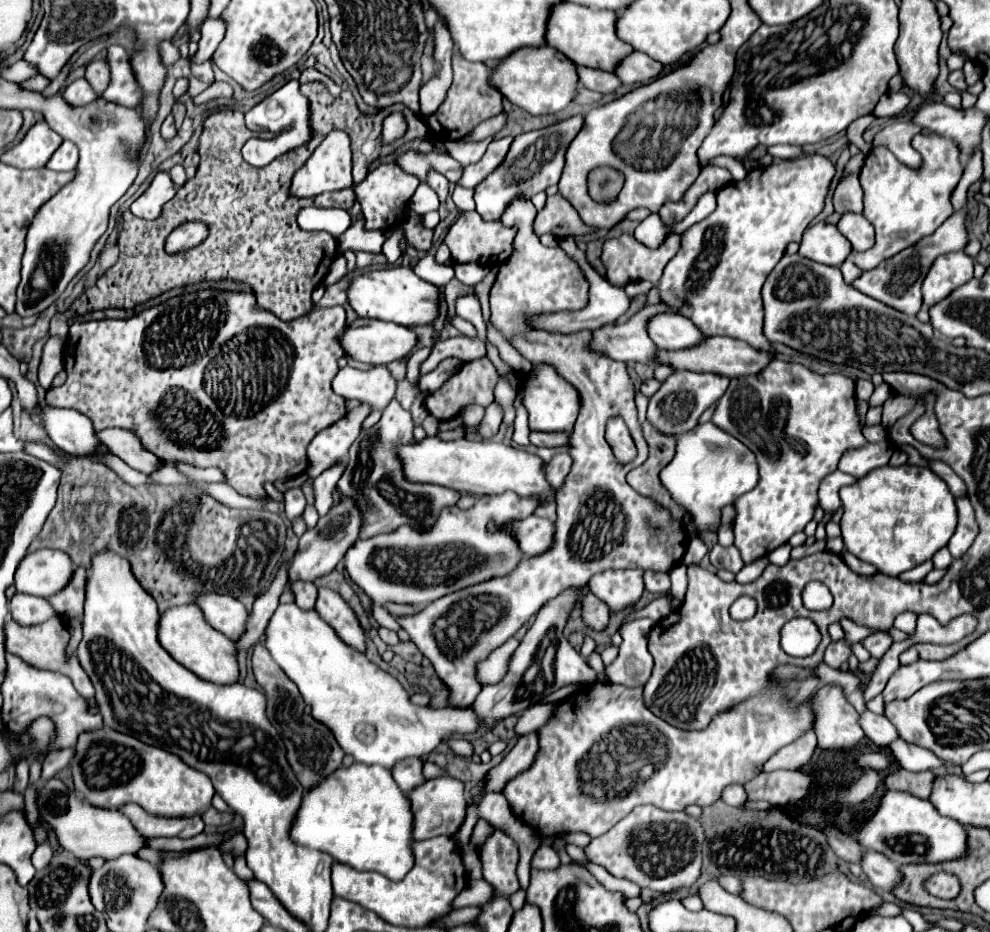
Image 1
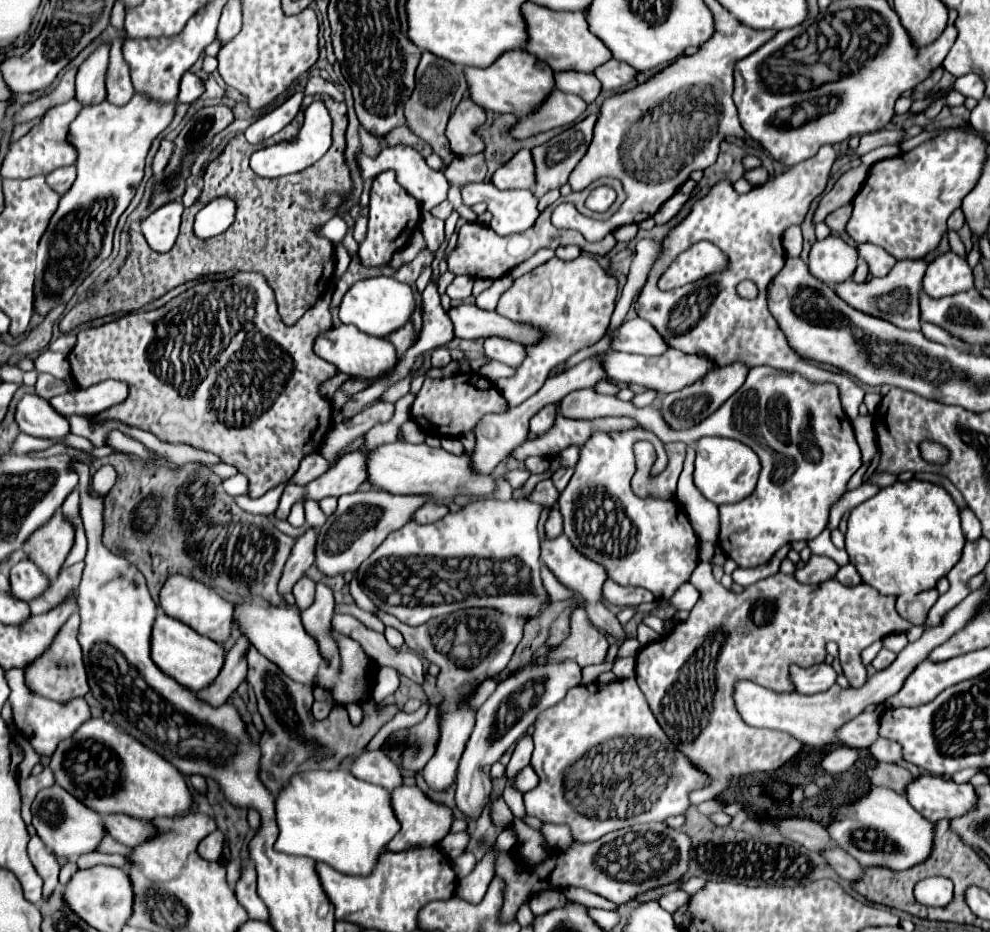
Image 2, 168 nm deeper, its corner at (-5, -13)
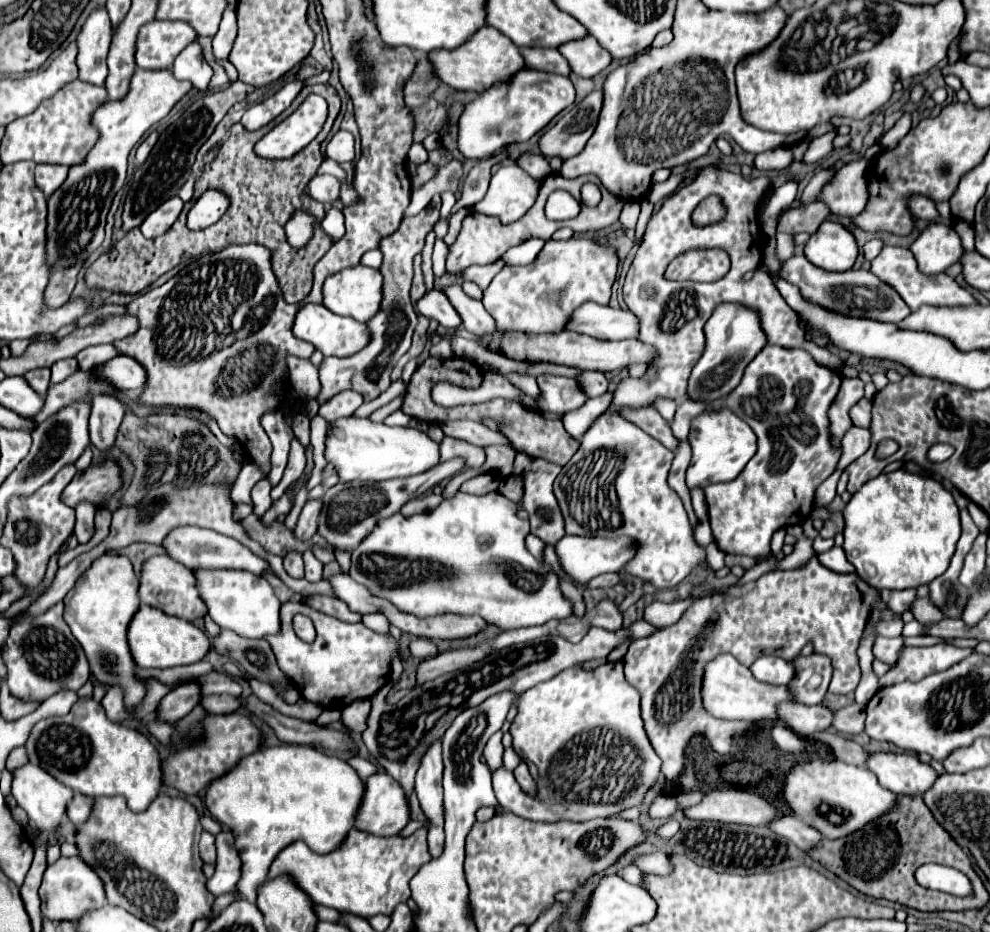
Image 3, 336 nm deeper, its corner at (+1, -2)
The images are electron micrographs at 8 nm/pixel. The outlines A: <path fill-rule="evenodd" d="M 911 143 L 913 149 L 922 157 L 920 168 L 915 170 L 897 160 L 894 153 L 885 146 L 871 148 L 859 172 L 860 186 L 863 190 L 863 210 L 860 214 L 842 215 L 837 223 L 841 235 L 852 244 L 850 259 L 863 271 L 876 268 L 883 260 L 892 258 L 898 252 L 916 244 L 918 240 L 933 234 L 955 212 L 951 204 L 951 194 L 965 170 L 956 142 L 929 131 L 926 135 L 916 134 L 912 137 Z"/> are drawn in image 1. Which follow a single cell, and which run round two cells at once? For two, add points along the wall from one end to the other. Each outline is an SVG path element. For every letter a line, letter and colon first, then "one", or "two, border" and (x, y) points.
A: two, border (861, 212), (874, 229), (874, 243), (867, 250), (853, 251)

